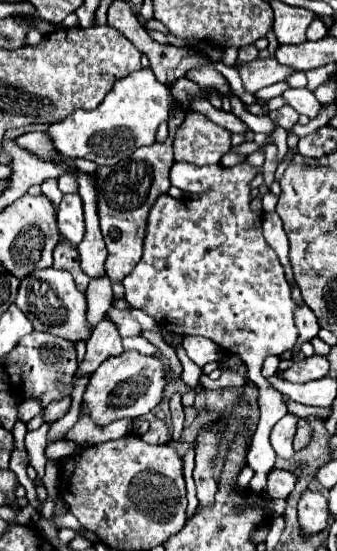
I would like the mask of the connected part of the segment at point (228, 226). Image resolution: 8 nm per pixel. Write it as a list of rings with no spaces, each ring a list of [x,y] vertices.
[[[175,163],[171,171],[171,185],[187,193],[197,193],[199,199],[173,199],[169,195],[161,195],[155,201],[149,213],[143,257],[125,277],[123,287],[125,301],[131,303],[131,307],[141,309],[149,317],[153,317],[155,323],[169,333],[207,337],[217,343],[225,353],[235,353],[243,359],[249,369],[249,381],[258,389],[257,403],[261,411],[257,431],[251,439],[247,465],[255,471],[255,477],[251,479],[251,489],[263,493],[267,485],[267,475],[277,459],[269,443],[269,433],[273,425],[287,413],[287,405],[283,395],[261,375],[261,367],[267,355],[283,355],[285,351],[293,349],[293,343],[297,341],[297,327],[293,321],[295,303],[291,299],[291,287],[283,275],[277,253],[267,245],[263,237],[261,213],[251,209],[249,183],[257,175],[257,171],[259,169],[249,163],[241,163],[235,167],[197,167],[191,163]]]

